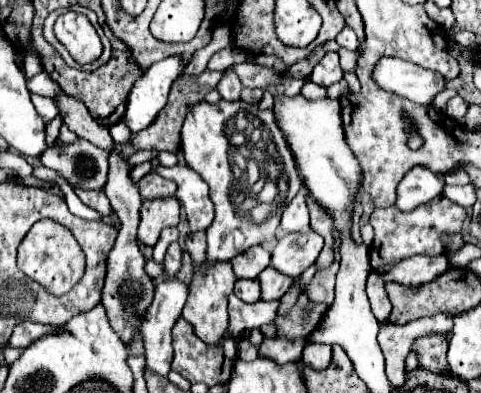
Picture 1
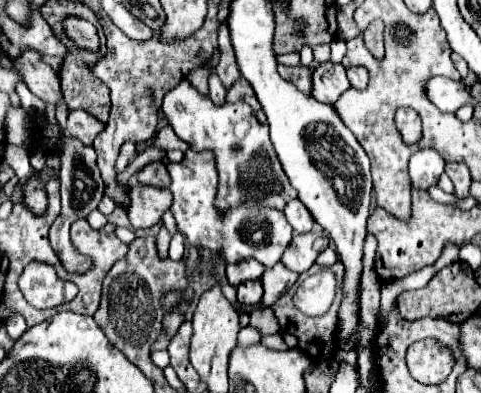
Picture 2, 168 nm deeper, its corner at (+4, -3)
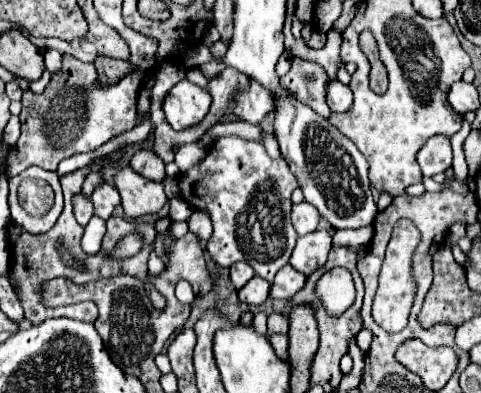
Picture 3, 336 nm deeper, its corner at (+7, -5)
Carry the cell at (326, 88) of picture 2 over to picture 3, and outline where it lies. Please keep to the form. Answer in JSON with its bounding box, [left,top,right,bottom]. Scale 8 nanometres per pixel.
[326,80,352,112]

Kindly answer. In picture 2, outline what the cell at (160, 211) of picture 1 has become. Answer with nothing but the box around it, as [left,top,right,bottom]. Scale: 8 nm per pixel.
[129,184,171,230]

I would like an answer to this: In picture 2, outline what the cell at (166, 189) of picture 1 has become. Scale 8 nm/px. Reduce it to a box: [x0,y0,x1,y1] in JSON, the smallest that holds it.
[135,162,169,188]

